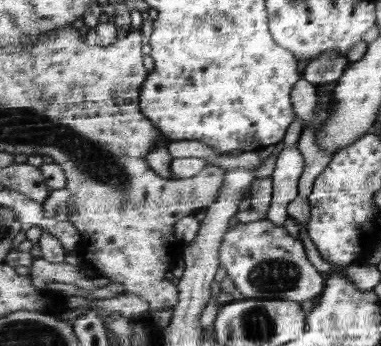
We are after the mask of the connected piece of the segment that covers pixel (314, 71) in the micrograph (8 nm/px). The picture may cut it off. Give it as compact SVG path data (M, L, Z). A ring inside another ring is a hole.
M332 50L324 52L324 55L318 56L314 63L303 67L302 75L315 86L334 83L339 81L350 64L351 61L346 56Z

